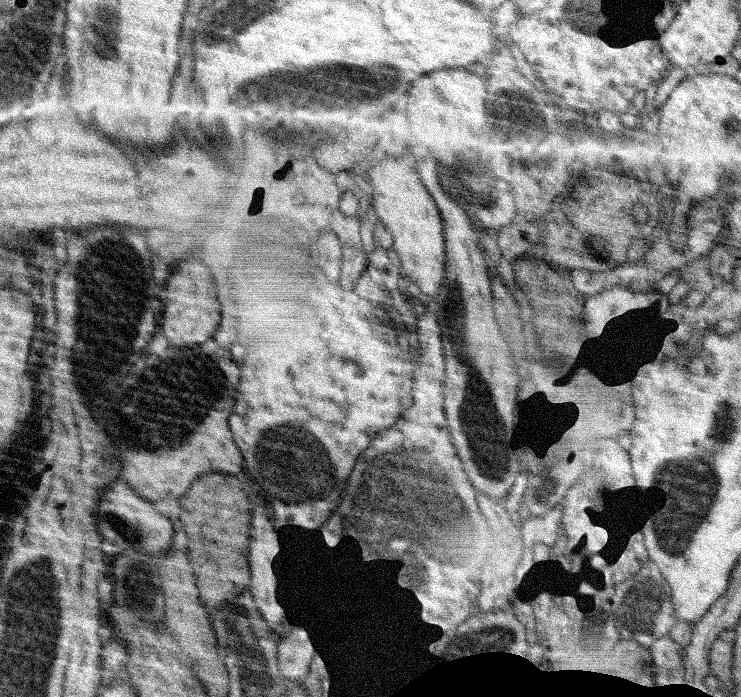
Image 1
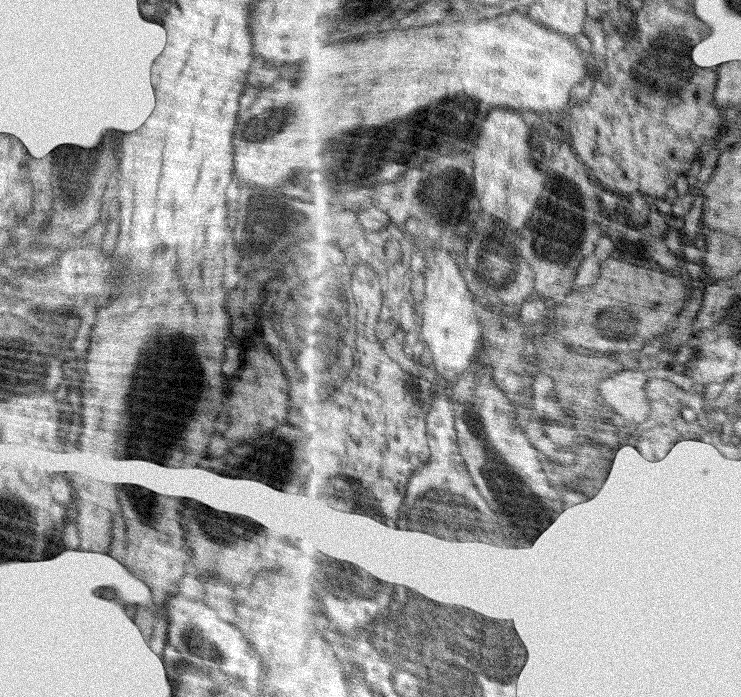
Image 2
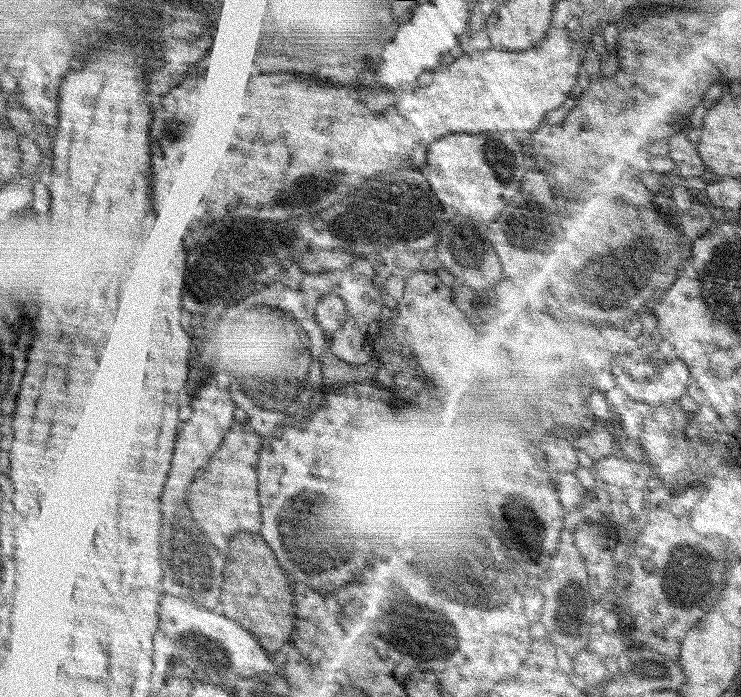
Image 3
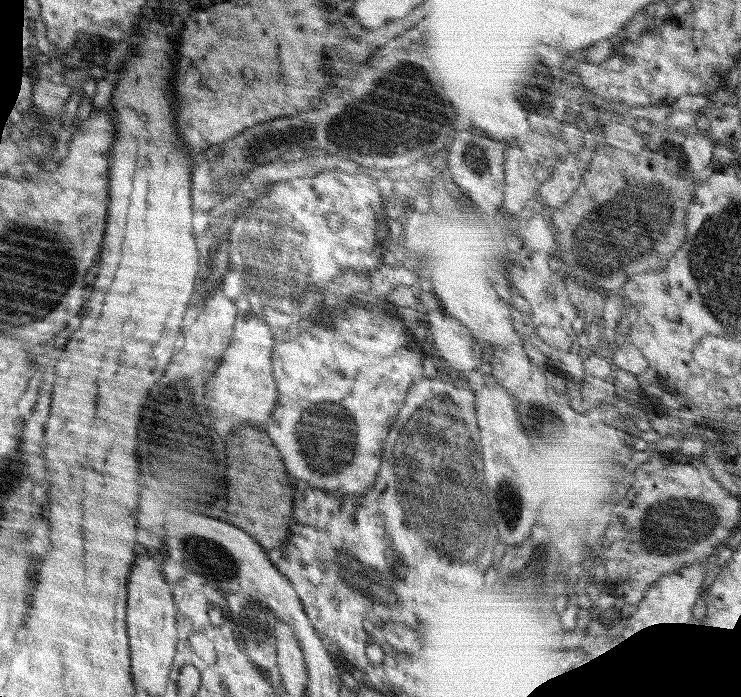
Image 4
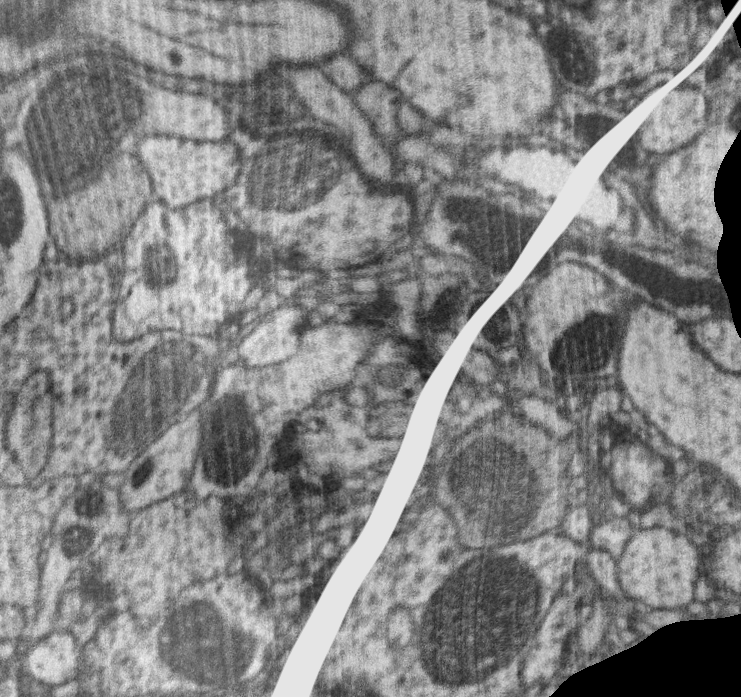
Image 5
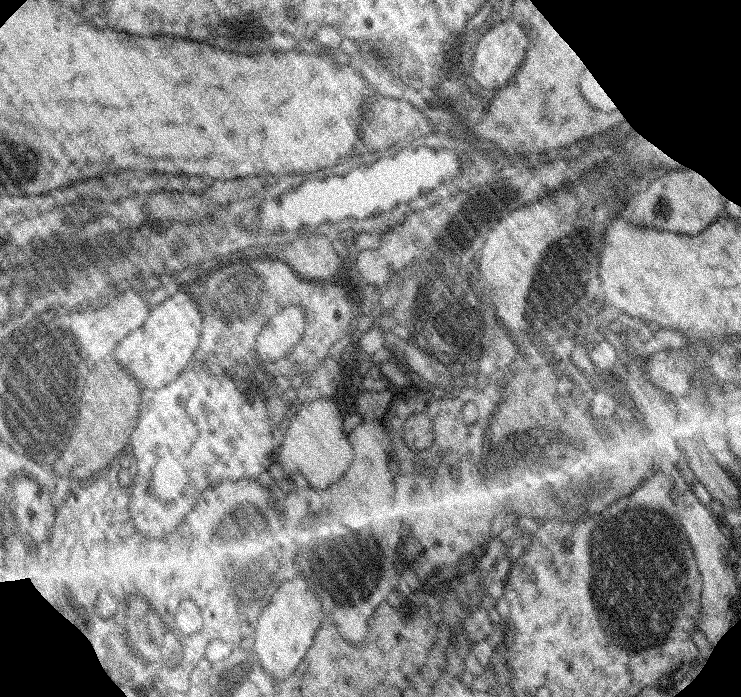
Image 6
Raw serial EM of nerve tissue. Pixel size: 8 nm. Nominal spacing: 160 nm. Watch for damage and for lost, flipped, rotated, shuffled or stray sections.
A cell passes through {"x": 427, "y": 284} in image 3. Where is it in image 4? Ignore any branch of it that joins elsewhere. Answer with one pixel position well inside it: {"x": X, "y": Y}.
{"x": 462, "y": 283}

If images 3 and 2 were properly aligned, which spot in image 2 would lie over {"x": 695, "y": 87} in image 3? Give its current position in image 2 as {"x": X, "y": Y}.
{"x": 712, "y": 118}

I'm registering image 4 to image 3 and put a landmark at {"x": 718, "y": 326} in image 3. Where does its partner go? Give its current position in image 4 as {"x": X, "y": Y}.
{"x": 708, "y": 304}

